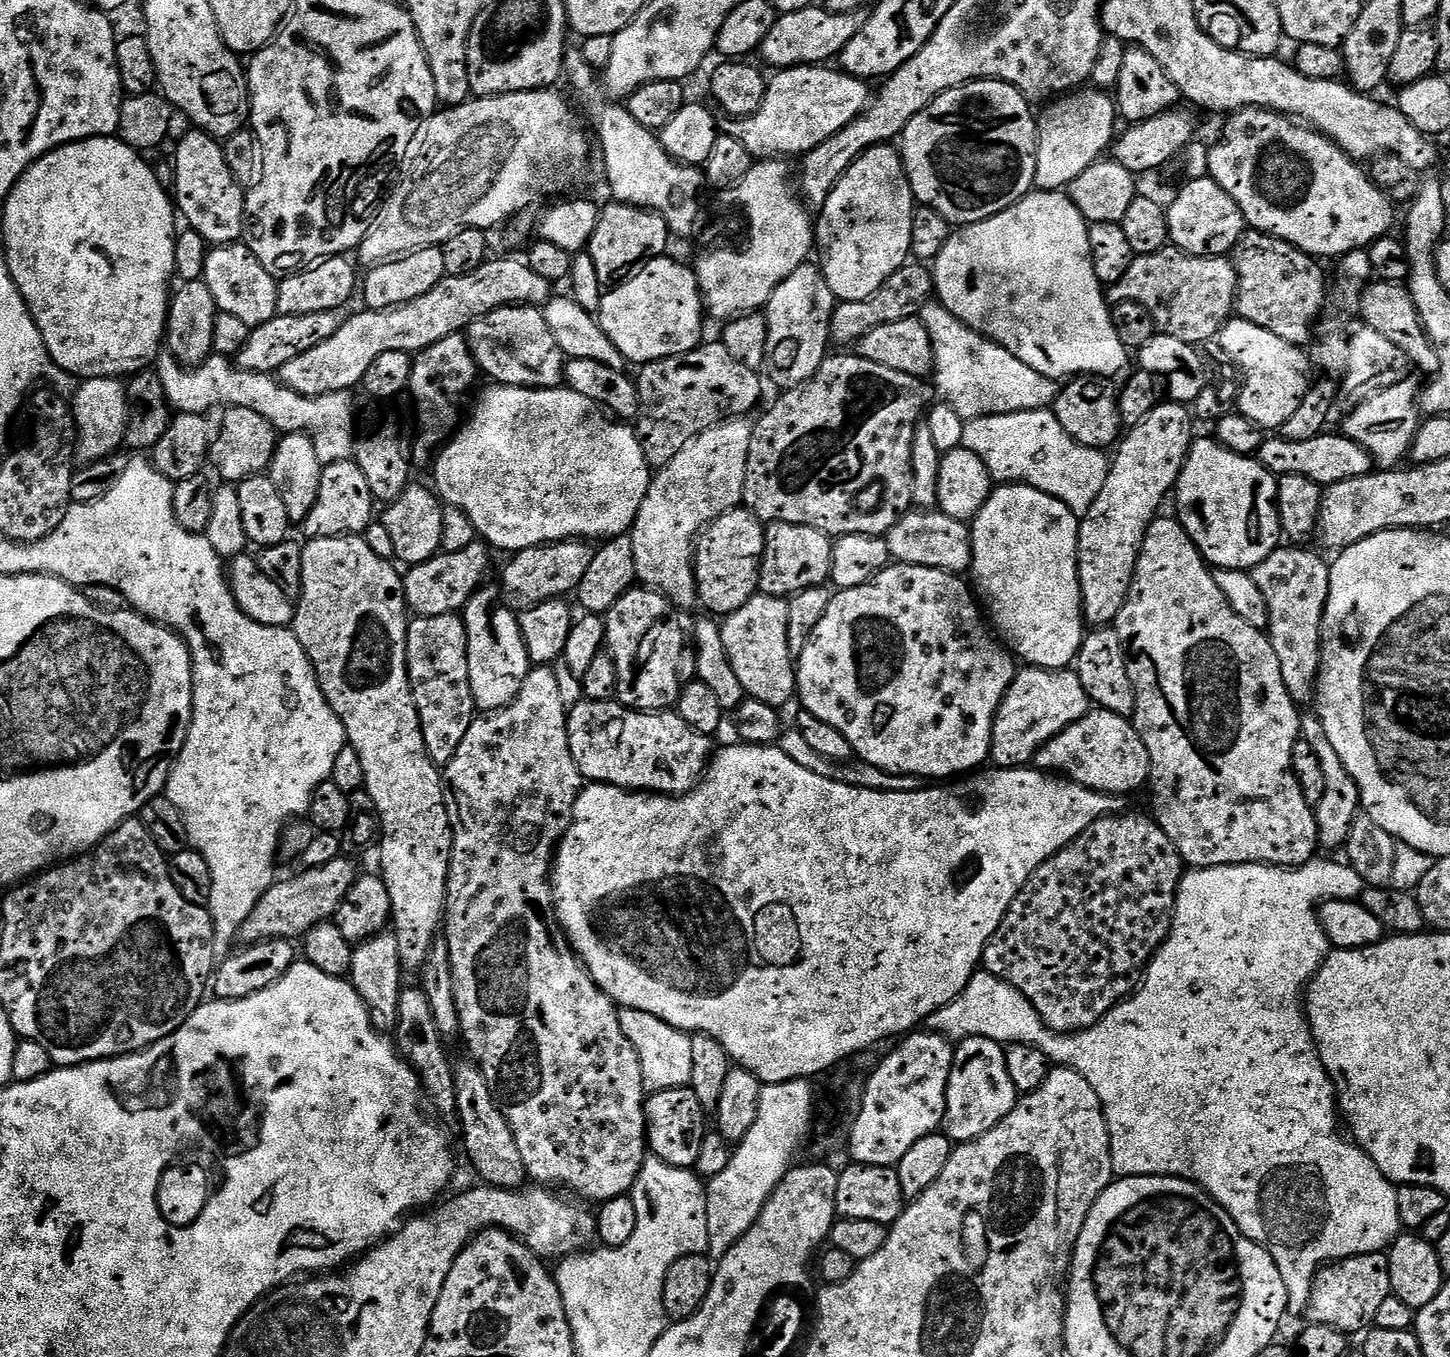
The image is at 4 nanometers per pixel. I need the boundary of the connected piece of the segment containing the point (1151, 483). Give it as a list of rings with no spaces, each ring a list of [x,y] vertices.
[[[1157,403],[1155,410],[1119,441],[1115,449],[1116,456],[1114,452],[1110,460],[1106,486],[1102,486],[1102,494],[1098,494],[1094,506],[1090,506],[1090,510],[1083,513],[1078,534],[1078,562],[1080,563],[1078,578],[1080,579],[1084,619],[1089,625],[1111,625],[1126,602],[1136,563],[1142,550],[1142,542],[1146,538],[1152,521],[1157,519],[1159,512],[1156,511],[1163,506],[1164,499],[1167,496],[1169,499],[1170,493],[1175,489],[1176,480],[1192,448],[1194,433],[1188,425],[1188,412],[1189,409],[1183,404]]]

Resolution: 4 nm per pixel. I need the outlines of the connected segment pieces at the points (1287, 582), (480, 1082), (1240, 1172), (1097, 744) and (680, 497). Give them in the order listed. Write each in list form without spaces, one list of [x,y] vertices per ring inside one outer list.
[[[1304,546],[1277,547],[1256,568],[1251,569],[1250,579],[1258,590],[1262,590],[1262,598],[1266,598],[1268,607],[1268,627],[1266,635],[1274,646],[1274,654],[1278,654],[1278,666],[1282,666],[1282,682],[1286,682],[1286,690],[1297,706],[1311,705],[1316,695],[1316,682],[1320,679],[1320,631],[1322,618],[1326,610],[1326,602],[1330,594],[1330,564],[1326,559],[1315,556]]]
[[[464,1058],[461,1064],[457,1063],[453,1067],[452,1073],[458,1128],[464,1131],[464,1152],[473,1170],[484,1179],[481,1181],[489,1188],[524,1188],[528,1180],[526,1162],[522,1162],[518,1142],[514,1142],[514,1130],[510,1130],[510,1122],[506,1122],[502,1110],[496,1105],[482,1070],[471,1059]]]
[[[1313,858],[1310,862],[1306,862],[1301,868],[1276,868],[1272,864],[1231,864],[1230,866],[1218,866],[1217,868],[1193,868],[1185,871],[1181,882],[1180,889],[1176,895],[1176,909],[1172,915],[1172,929],[1168,931],[1168,936],[1164,939],[1162,947],[1156,951],[1155,956],[1152,957],[1146,971],[1143,973],[1142,979],[1135,992],[1126,1000],[1121,1000],[1116,1007],[1110,1009],[1107,1014],[1100,1019],[1094,1026],[1090,1026],[1081,1032],[1065,1032],[1057,1034],[1049,1030],[1044,1025],[1042,1018],[1038,1014],[1038,1010],[1034,1010],[1034,1006],[1030,1006],[1028,1001],[1022,993],[1014,986],[1010,986],[1005,980],[999,980],[994,974],[985,972],[983,970],[977,971],[970,978],[970,982],[965,986],[964,992],[958,994],[958,998],[954,998],[954,1002],[950,1002],[946,1006],[942,1006],[935,1014],[928,1017],[926,1024],[933,1032],[940,1033],[941,1036],[948,1037],[953,1042],[959,1042],[966,1039],[967,1036],[981,1036],[982,1038],[990,1038],[994,1042],[998,1042],[1002,1046],[1009,1044],[1033,1044],[1036,1048],[1043,1048],[1045,1057],[1053,1065],[1061,1068],[1073,1068],[1074,1071],[1080,1072],[1082,1078],[1086,1078],[1086,1082],[1090,1082],[1090,1086],[1094,1086],[1094,1094],[1098,1094],[1098,1098],[1102,1102],[1102,1110],[1104,1117],[1108,1123],[1108,1133],[1110,1133],[1110,1146],[1112,1147],[1112,1170],[1117,1177],[1121,1176],[1177,1176],[1183,1180],[1189,1180],[1204,1189],[1208,1195],[1213,1196],[1220,1205],[1230,1214],[1230,1218],[1234,1218],[1234,1222],[1242,1230],[1242,1234],[1246,1234],[1246,1238],[1257,1240],[1261,1246],[1270,1254],[1270,1258],[1274,1258],[1274,1262],[1278,1266],[1278,1274],[1282,1274],[1282,1283],[1286,1285],[1286,1294],[1288,1295],[1288,1311],[1294,1317],[1305,1315],[1308,1307],[1308,1299],[1312,1290],[1312,1283],[1316,1278],[1317,1272],[1326,1264],[1331,1264],[1337,1260],[1345,1260],[1351,1256],[1361,1256],[1362,1254],[1370,1254],[1371,1252],[1384,1252],[1385,1249],[1391,1245],[1392,1241],[1397,1236],[1401,1235],[1402,1225],[1398,1218],[1398,1194],[1396,1193],[1397,1185],[1393,1184],[1391,1180],[1385,1178],[1382,1170],[1378,1170],[1378,1166],[1373,1162],[1364,1149],[1359,1144],[1353,1142],[1351,1139],[1340,1137],[1340,1132],[1336,1129],[1336,1120],[1338,1124],[1338,1101],[1336,1099],[1336,1085],[1332,1083],[1330,1074],[1322,1058],[1320,1057],[1320,1049],[1316,1046],[1316,1039],[1312,1036],[1312,1026],[1308,1023],[1308,1014],[1306,1011],[1306,989],[1312,979],[1316,976],[1316,971],[1324,965],[1324,959],[1328,957],[1330,951],[1330,941],[1328,935],[1324,933],[1324,927],[1320,921],[1319,907],[1326,900],[1354,900],[1363,897],[1366,883],[1363,878],[1359,876],[1358,870],[1351,867],[1347,862],[1335,864],[1332,860],[1320,860],[1321,858]]]
[[[1097,707],[1041,746],[1034,764],[1045,774],[1059,774],[1095,792],[1121,798],[1127,797],[1127,792],[1138,791],[1143,784],[1145,787],[1152,774],[1146,742],[1142,742],[1131,719]]]
[[[729,418],[695,436],[665,468],[659,469],[653,475],[652,485],[648,487],[646,498],[638,510],[638,518],[632,523],[630,543],[637,581],[645,588],[663,594],[677,610],[697,607],[698,604],[694,563],[698,537],[719,516],[741,507],[746,486],[746,462],[750,454],[752,426],[751,419]]]

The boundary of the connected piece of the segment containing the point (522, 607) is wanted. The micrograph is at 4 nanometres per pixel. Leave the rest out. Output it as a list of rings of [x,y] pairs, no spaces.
[[[584,542],[542,544],[538,548],[527,548],[526,550],[515,553],[515,555],[509,559],[512,561],[504,568],[504,581],[498,584],[504,603],[507,604],[513,612],[519,614],[530,610],[534,606],[544,604],[548,600],[567,597],[567,592],[568,595],[575,593],[576,588],[586,574],[586,570],[590,570],[590,562],[592,561],[593,555],[593,549]]]

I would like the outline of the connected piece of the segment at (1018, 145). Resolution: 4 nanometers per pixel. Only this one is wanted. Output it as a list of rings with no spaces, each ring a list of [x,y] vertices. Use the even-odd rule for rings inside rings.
[[[985,80],[943,92],[919,116],[910,118],[898,151],[904,157],[915,203],[933,208],[953,226],[963,226],[1005,212],[1033,191],[1038,120],[1032,108],[1013,84]],[[923,120],[926,127],[932,127],[932,140],[920,144]]]

